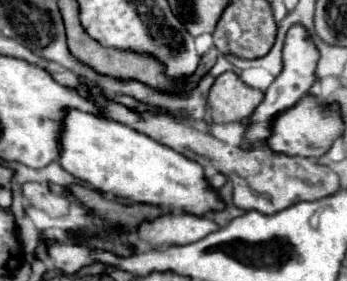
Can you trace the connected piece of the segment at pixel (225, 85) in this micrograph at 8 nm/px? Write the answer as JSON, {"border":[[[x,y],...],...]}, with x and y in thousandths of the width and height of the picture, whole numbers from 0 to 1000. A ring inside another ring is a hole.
{"border":[[[651,253],[611,302],[599,367],[611,381],[617,438],[692,438],[732,402],[755,352],[755,324],[697,295],[674,253]]]}

